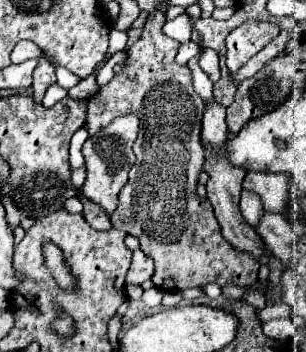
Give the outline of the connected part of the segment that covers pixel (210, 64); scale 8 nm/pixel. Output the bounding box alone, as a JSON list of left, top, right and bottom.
[200,49,220,83]

